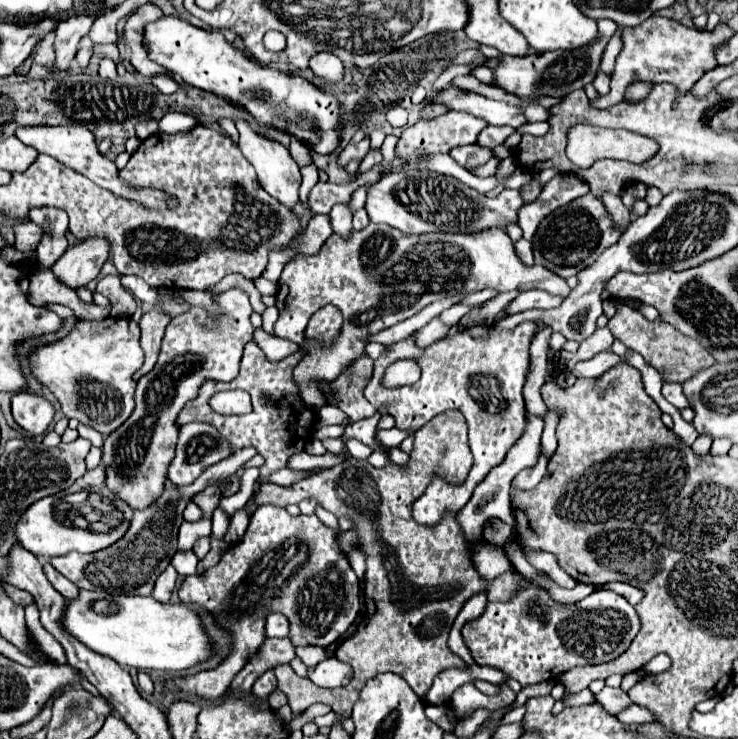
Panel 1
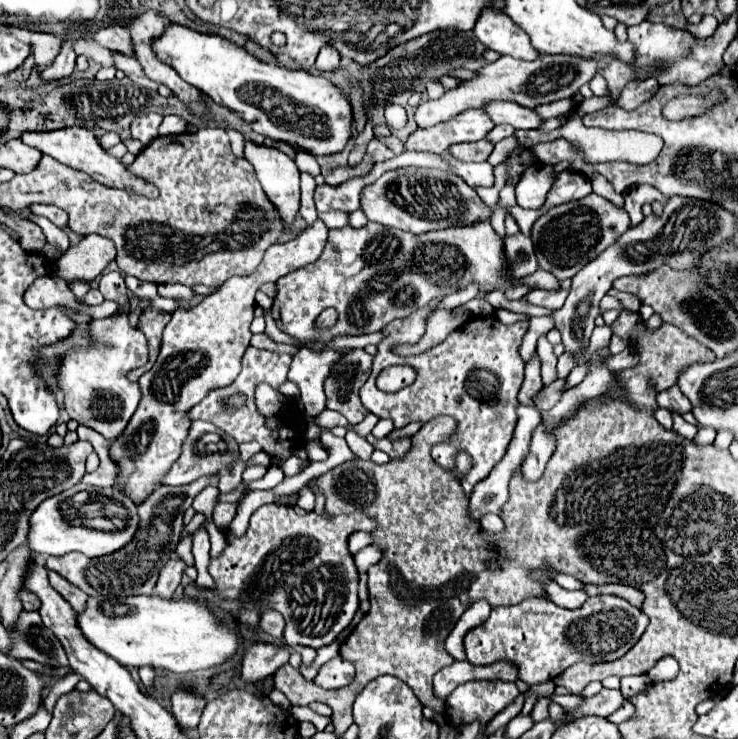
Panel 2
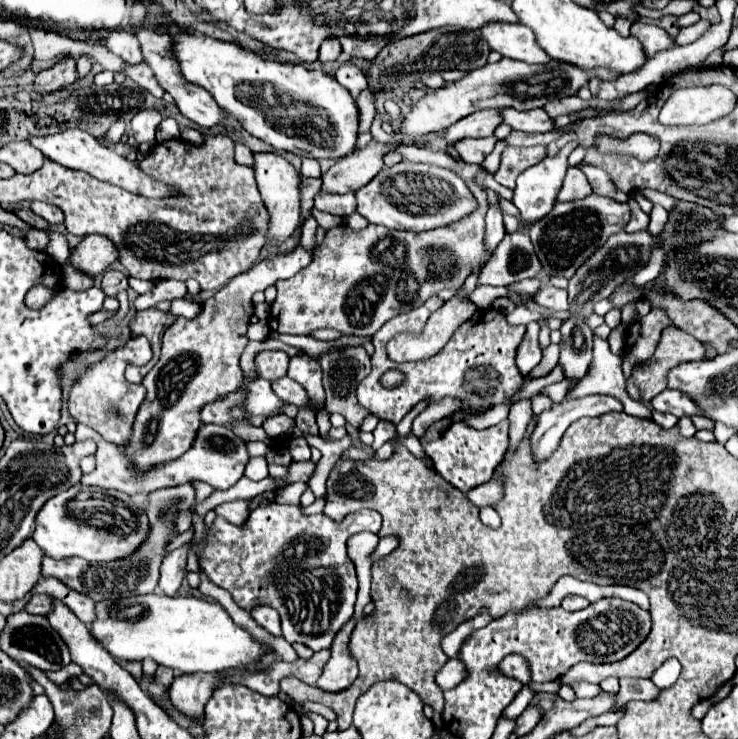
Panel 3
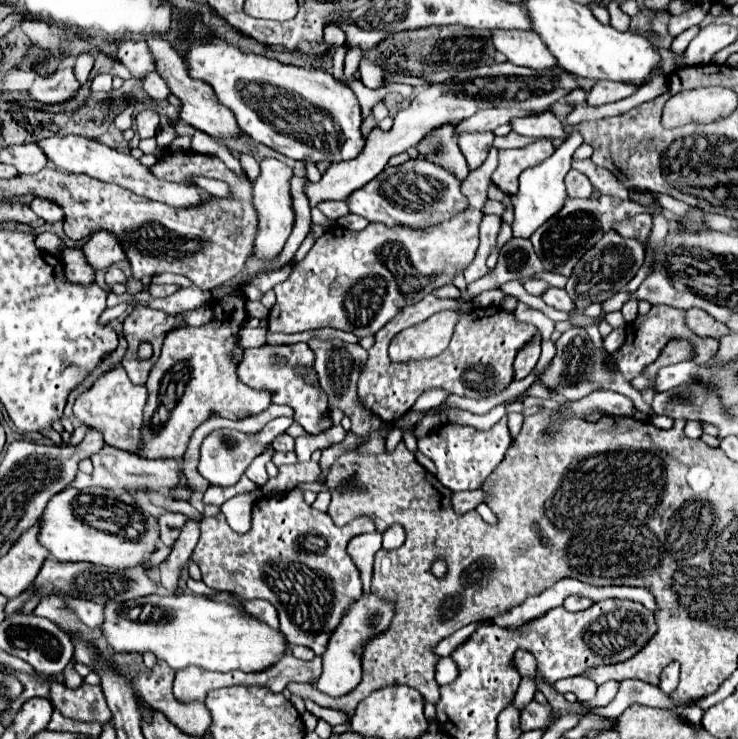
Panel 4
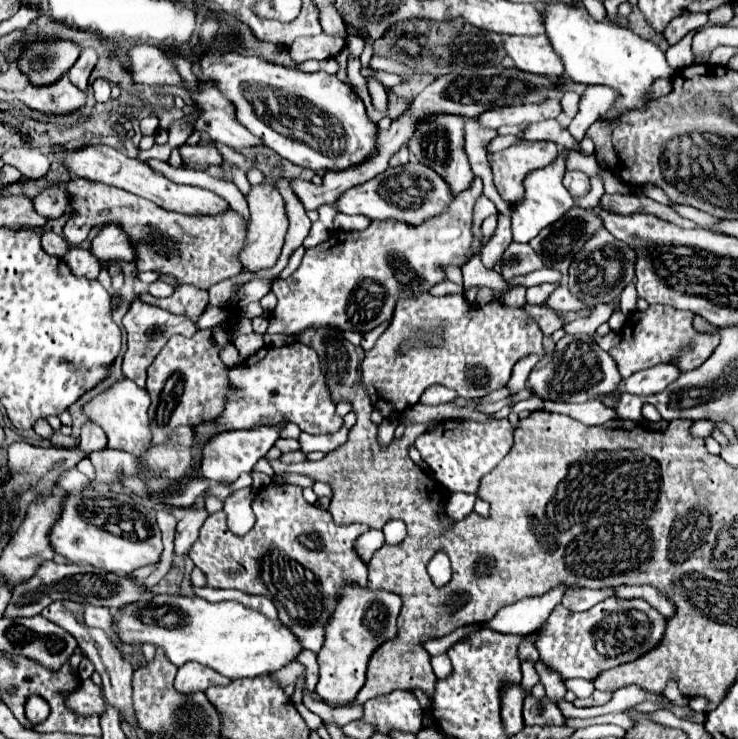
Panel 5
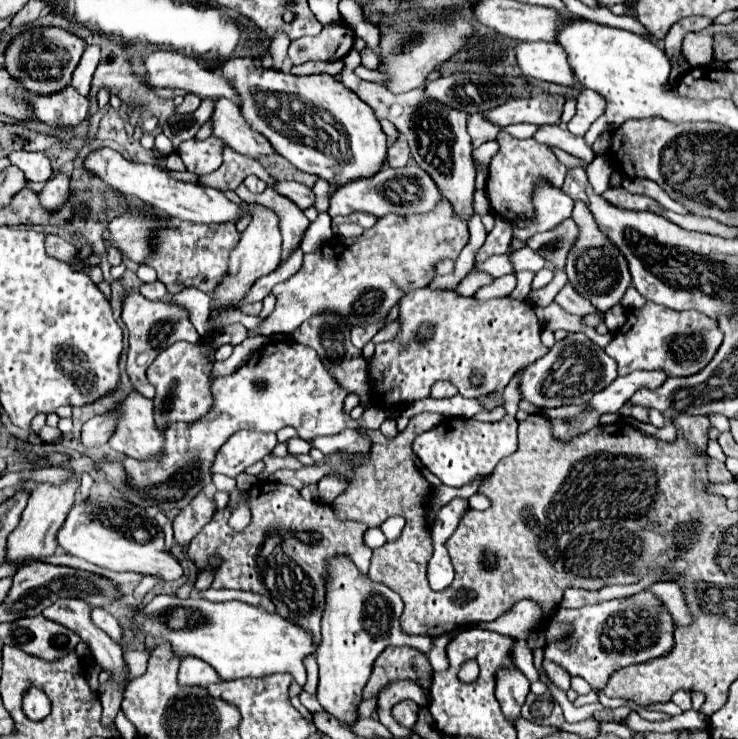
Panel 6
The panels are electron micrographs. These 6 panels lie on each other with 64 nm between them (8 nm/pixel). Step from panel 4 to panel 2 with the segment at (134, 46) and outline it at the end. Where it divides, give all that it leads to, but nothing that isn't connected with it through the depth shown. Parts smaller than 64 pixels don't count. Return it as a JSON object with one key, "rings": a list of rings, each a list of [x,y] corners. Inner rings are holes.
{"rings":[[[110,24],[108,28],[102,28],[94,34],[94,40],[102,46],[106,46],[112,52],[120,52],[126,56],[134,56],[134,44],[130,38],[130,32],[126,28],[120,28],[118,24]]]}

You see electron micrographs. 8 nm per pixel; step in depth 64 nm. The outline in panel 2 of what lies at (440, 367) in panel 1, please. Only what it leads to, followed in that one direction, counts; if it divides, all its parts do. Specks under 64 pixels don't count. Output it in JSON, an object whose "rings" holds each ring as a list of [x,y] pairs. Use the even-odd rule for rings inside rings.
{"rings":[[[436,298],[423,308],[418,309],[407,318],[394,320],[382,330],[384,338],[378,344],[378,354],[374,356],[374,366],[370,378],[360,388],[360,400],[370,402],[370,412],[378,418],[390,418],[396,428],[406,426],[414,420],[430,420],[438,414],[450,414],[454,420],[464,426],[464,436],[458,436],[458,428],[450,440],[440,442],[432,448],[432,458],[438,466],[454,470],[456,454],[468,452],[472,456],[470,472],[460,480],[466,496],[470,496],[472,486],[486,478],[486,468],[496,466],[510,440],[516,426],[516,406],[518,390],[524,380],[524,362],[518,354],[520,342],[528,330],[528,322],[516,322],[512,326],[502,324],[494,316],[472,316],[456,332],[452,332],[440,346],[410,358],[400,358],[390,352],[394,344],[414,344],[425,333],[426,319],[440,302]],[[394,364],[406,364],[416,370],[416,380],[400,388],[398,392],[382,392],[376,386],[376,376]]]}

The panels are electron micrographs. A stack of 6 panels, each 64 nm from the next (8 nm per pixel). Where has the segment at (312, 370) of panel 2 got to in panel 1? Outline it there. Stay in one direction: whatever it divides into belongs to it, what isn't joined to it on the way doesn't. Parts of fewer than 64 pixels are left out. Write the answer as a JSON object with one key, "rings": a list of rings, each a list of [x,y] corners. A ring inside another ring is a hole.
{"rings":[[[368,224],[362,230],[352,230],[348,238],[332,234],[316,256],[294,258],[278,280],[276,306],[280,308],[280,316],[276,322],[276,336],[304,348],[304,332],[316,310],[334,304],[344,314],[344,328],[334,344],[326,348],[324,344],[308,342],[306,356],[292,372],[304,404],[316,412],[326,404],[318,386],[320,382],[334,380],[350,360],[364,354],[364,342],[358,340],[414,316],[436,300],[484,288],[494,288],[498,292],[538,288],[560,296],[570,294],[564,278],[540,264],[524,266],[514,252],[512,240],[500,228],[488,228],[474,234],[434,232],[410,236],[386,224]]]}

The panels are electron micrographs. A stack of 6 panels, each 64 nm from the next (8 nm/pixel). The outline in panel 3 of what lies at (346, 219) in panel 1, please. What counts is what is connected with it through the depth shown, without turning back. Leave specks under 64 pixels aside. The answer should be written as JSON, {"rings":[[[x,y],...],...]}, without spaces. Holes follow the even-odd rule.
{"rings":[[[312,210],[312,216],[316,218],[318,226],[322,226],[324,230],[330,230],[330,228],[336,228],[338,224],[342,224],[342,218],[338,216],[332,216],[332,214],[326,214],[326,212],[320,212],[320,210]]]}

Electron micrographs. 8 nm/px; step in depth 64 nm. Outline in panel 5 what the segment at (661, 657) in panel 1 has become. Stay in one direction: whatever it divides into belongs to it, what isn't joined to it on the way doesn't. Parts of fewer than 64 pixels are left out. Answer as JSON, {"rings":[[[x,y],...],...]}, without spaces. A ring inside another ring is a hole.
{"rings":[[[670,684],[670,688],[666,688],[664,696],[666,696],[672,704],[676,704],[676,706],[686,706],[686,704],[688,704],[688,700],[690,700],[690,698],[686,698],[686,696],[678,690],[678,686],[676,686],[676,684]]]}

